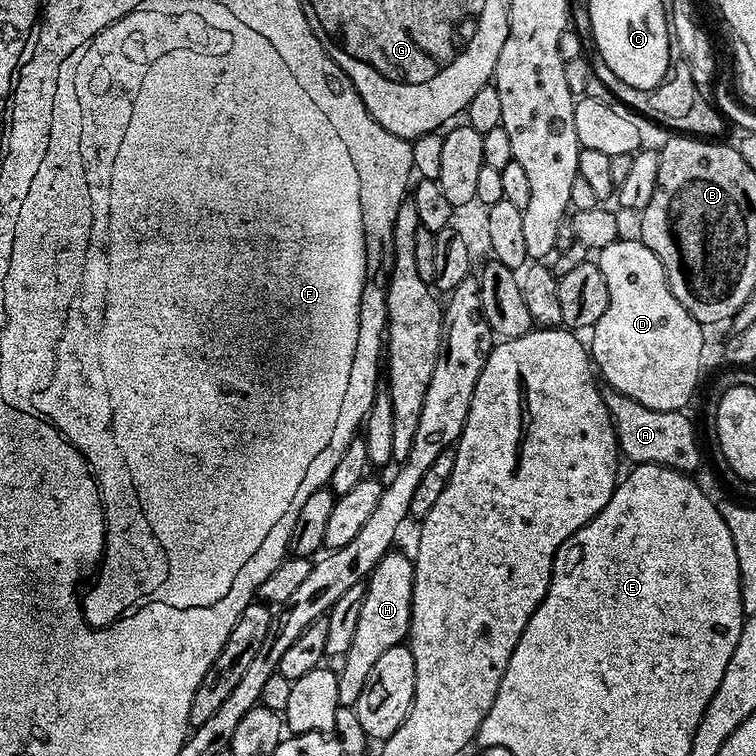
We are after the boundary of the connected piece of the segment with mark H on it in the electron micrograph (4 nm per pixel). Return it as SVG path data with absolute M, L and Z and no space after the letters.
M393 550L384 555L376 569L369 574L364 584L362 610L358 613L358 627L354 630L354 642L350 642L350 650L344 653L342 663L338 668L338 705L341 708L352 708L358 702L358 694L362 694L362 686L366 686L366 678L370 678L370 670L374 670L374 662L378 662L381 654L386 654L394 646L404 644L408 639L408 627L412 617L412 591L414 590L413 557L399 550Z

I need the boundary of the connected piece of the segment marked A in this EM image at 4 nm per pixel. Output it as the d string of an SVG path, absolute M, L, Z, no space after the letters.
M605 387L602 395L604 405L612 419L616 431L616 443L619 451L633 465L661 464L664 468L673 468L675 472L695 473L701 467L700 440L696 437L696 428L692 420L683 411L667 412L666 410L650 410L650 406L642 406L628 398L626 394Z

